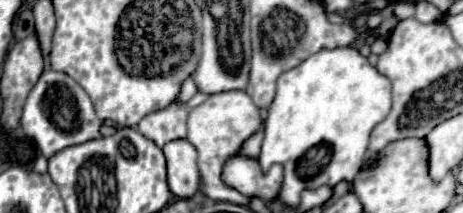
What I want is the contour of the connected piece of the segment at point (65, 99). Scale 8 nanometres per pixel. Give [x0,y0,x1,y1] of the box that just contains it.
[20,69,101,157]

